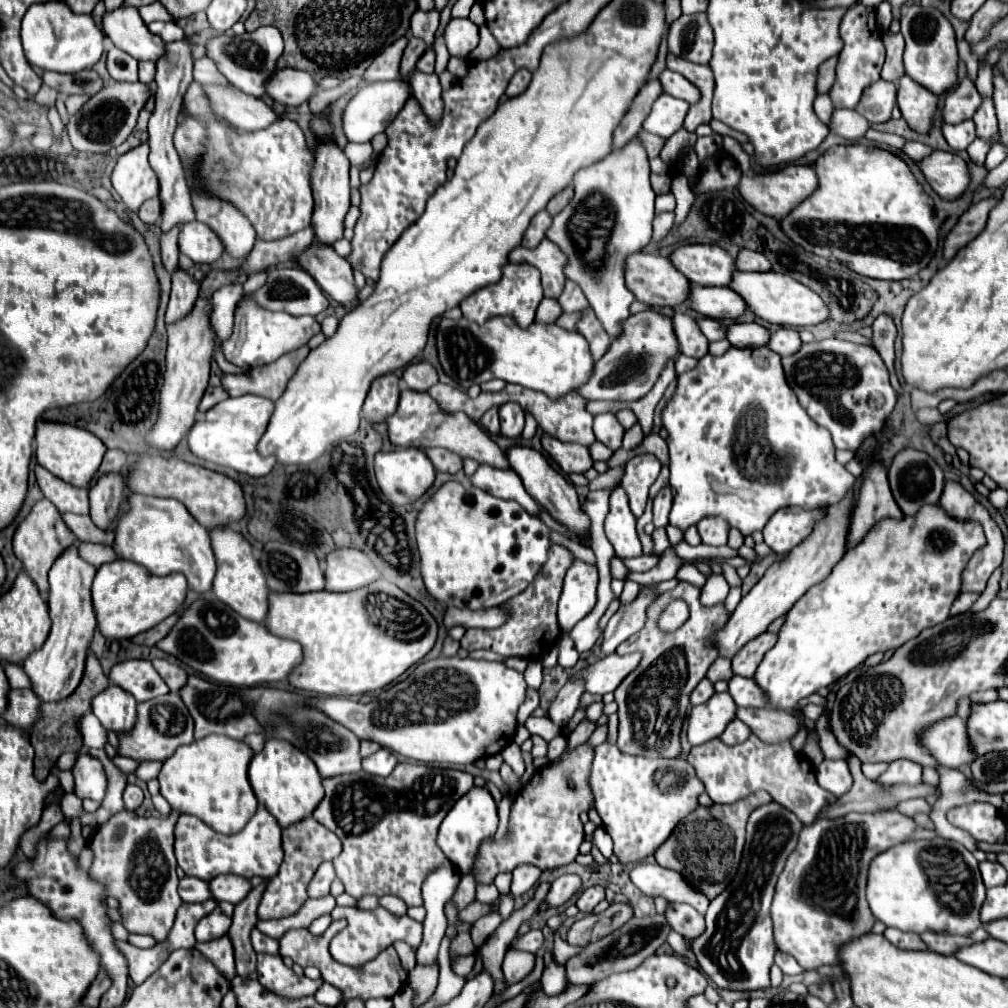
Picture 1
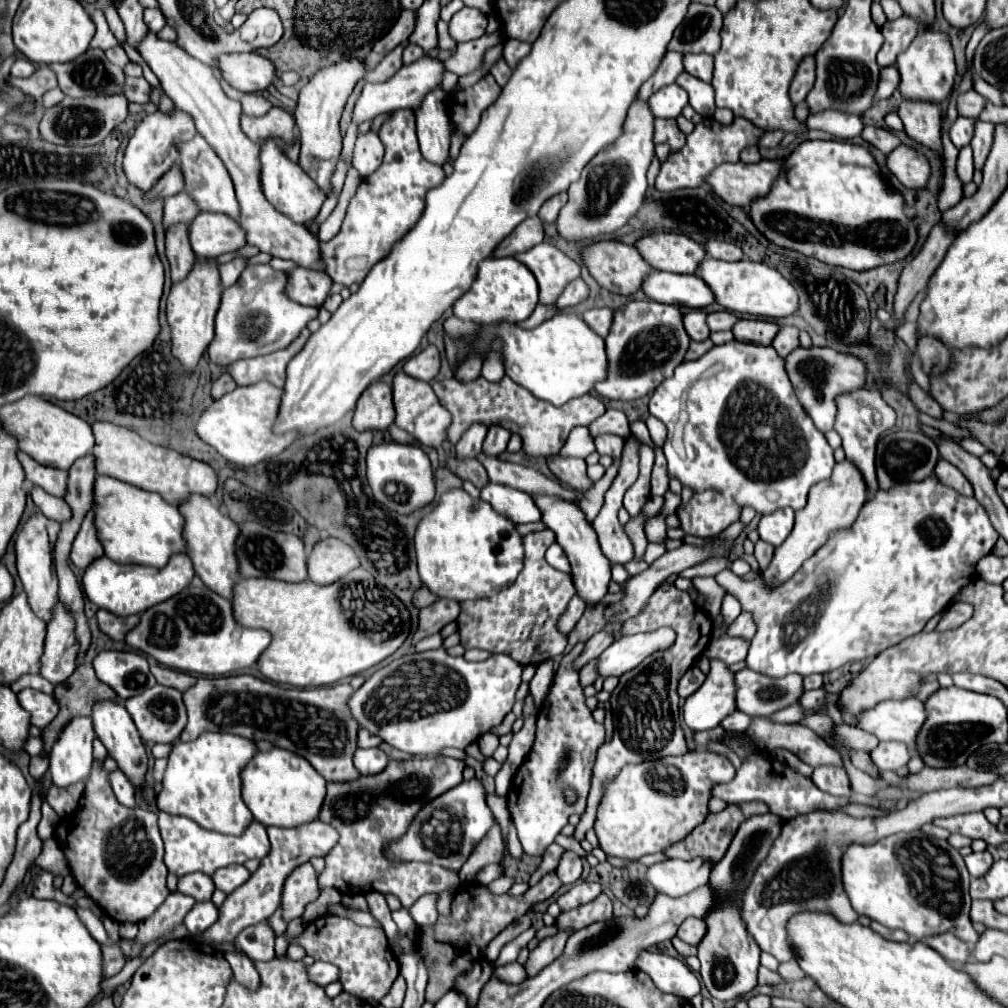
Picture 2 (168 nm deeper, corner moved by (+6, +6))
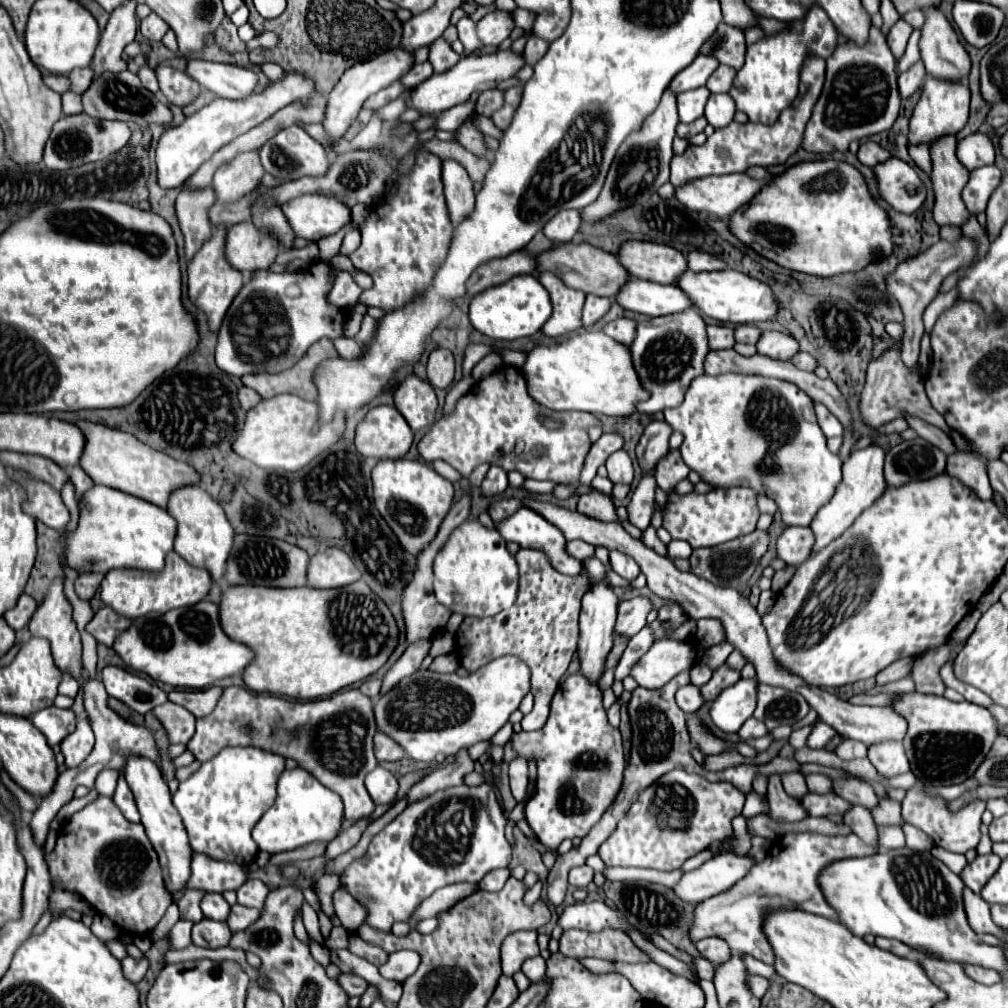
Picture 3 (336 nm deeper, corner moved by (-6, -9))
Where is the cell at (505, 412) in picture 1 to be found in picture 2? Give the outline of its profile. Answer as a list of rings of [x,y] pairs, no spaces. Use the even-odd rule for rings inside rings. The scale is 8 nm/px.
[[[491,426],[483,442],[483,452],[487,452],[487,456],[501,456],[501,452],[505,452],[507,448],[507,442],[509,442],[509,432],[503,430],[501,426],[499,428]]]

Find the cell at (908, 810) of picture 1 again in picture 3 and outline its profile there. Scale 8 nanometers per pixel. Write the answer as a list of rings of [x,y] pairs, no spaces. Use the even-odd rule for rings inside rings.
[[[917,783],[913,789],[907,791],[903,799],[903,819],[921,831],[925,831],[937,847],[943,847],[953,853],[967,853],[969,849],[977,849],[981,841],[981,815],[985,811],[985,803],[973,803],[957,813],[951,813],[947,809],[947,803],[943,799],[931,799],[923,793],[923,785]]]

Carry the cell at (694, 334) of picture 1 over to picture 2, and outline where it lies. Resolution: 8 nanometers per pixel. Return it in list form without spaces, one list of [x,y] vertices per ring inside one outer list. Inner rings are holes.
[[[689,310],[685,316],[683,316],[683,322],[685,322],[685,330],[687,334],[691,336],[691,340],[707,340],[709,338],[709,326],[705,322],[707,314],[703,310]]]

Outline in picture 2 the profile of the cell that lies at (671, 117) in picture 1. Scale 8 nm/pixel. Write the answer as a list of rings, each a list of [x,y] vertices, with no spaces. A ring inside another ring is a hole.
[[[677,84],[663,86],[649,98],[651,110],[657,118],[677,118],[687,106],[687,92]]]

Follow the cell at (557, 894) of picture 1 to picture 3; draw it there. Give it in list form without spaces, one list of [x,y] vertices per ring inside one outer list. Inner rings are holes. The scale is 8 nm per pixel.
[[[589,865],[573,867],[569,873],[569,885],[575,889],[583,889],[593,881],[593,869]]]

